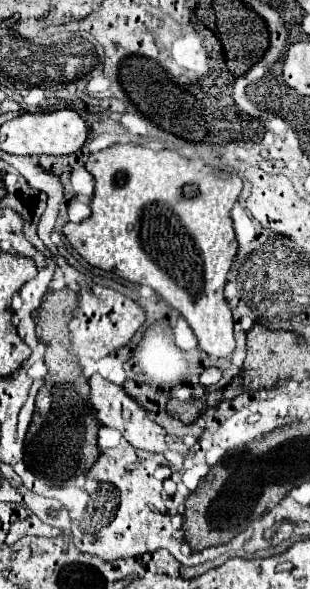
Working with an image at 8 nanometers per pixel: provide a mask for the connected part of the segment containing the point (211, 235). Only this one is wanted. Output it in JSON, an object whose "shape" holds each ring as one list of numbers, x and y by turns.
{"shape":[[133,143,111,145,103,151,91,153,85,169,95,179,91,217,81,223,63,225,61,231,69,239,71,247,93,267,113,271,131,283,149,285,163,301,185,317,199,341,199,347,207,355,217,359,229,357,235,349,235,339,233,317,223,297,223,287,237,253,229,211,243,189,241,177,209,167,203,161,185,159,177,151,153,151]]}

